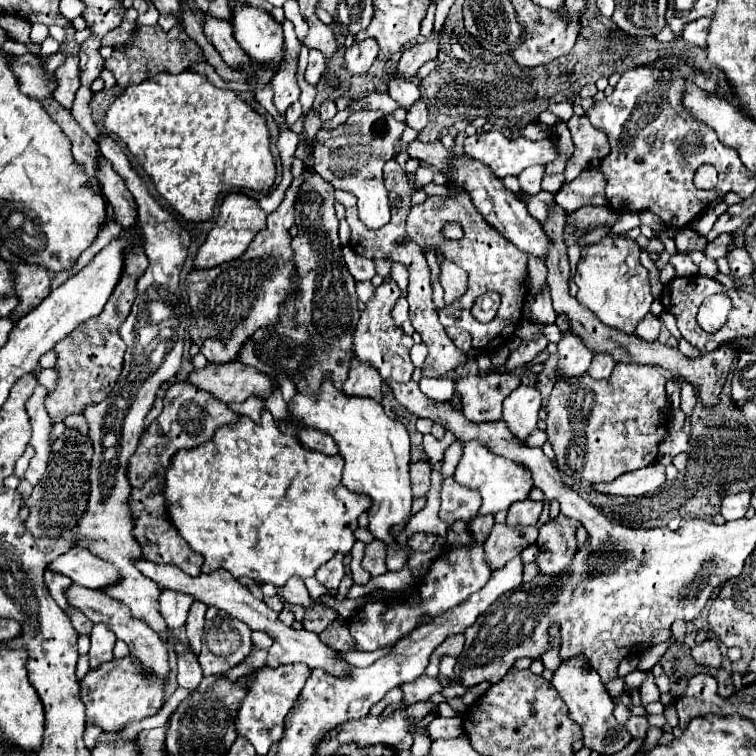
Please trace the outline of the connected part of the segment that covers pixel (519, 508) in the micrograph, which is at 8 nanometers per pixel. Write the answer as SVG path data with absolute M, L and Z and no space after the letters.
M531 498L511 504L509 516L507 516L507 526L529 526L529 524L537 524L539 516L543 512L543 506L545 506L545 502L533 502Z

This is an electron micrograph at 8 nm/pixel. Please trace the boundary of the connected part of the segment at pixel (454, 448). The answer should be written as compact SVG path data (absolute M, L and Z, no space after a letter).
M455 440L447 450L445 450L445 466L447 466L447 476L453 476L455 472L455 466L461 458L461 450L463 450L463 444L459 444L459 440Z

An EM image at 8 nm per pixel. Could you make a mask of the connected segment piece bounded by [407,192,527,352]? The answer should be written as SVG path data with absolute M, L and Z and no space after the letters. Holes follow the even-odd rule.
M461 192L457 198L429 196L423 204L413 206L407 216L407 234L425 252L429 248L435 248L437 252L441 252L445 258L451 258L469 274L467 292L461 298L457 298L453 304L443 306L439 310L439 322L443 326L461 326L469 330L473 336L473 346L481 352L489 352L509 342L515 334L517 324L521 322L521 310L527 296L527 288L525 288L527 254L521 252L517 246L513 246L509 240L505 240L493 226L489 226L483 220L483 216L475 210L467 192ZM447 222L459 222L463 226L465 236L461 240L445 240L441 236L441 228ZM487 292L497 292L501 296L501 306L497 310L497 316L491 322L481 324L473 318L471 306L477 296L483 296Z

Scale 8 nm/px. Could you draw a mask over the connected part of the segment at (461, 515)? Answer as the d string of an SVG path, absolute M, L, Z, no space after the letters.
M453 478L443 480L439 518L447 526L461 520L467 524L467 530L469 530L469 524L479 514L479 508L481 508L481 496L475 490L469 490L457 484Z

